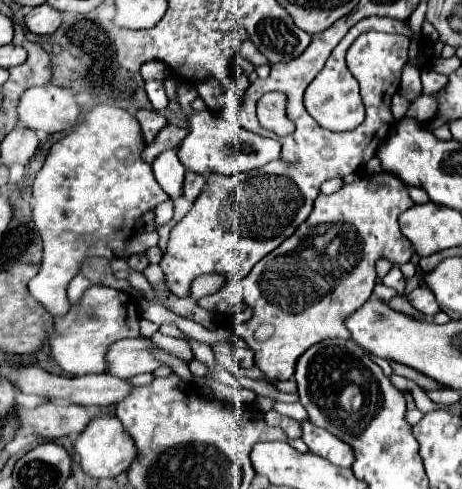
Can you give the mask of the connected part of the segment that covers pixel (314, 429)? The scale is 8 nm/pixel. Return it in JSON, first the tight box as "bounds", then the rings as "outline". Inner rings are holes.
{"bounds":[301,419,355,467],"outline":[[[309,419],[301,421],[301,429],[303,429],[301,439],[307,443],[311,453],[317,453],[319,457],[329,459],[333,465],[341,465],[341,467],[351,467],[353,465],[355,453],[353,453],[351,445],[337,439],[327,429],[321,429],[321,427],[313,425]]]}

